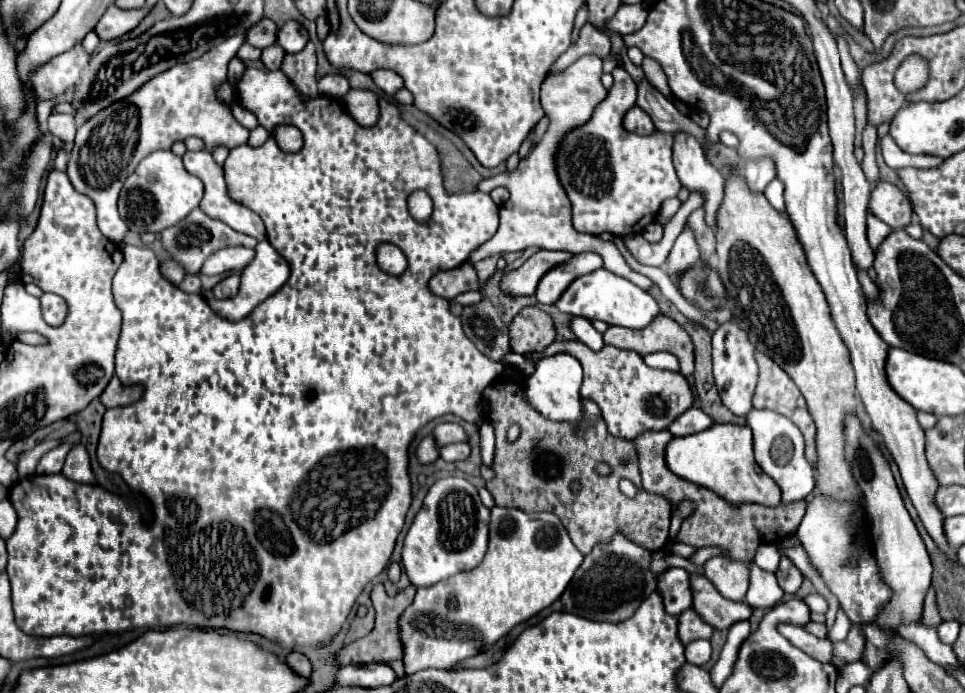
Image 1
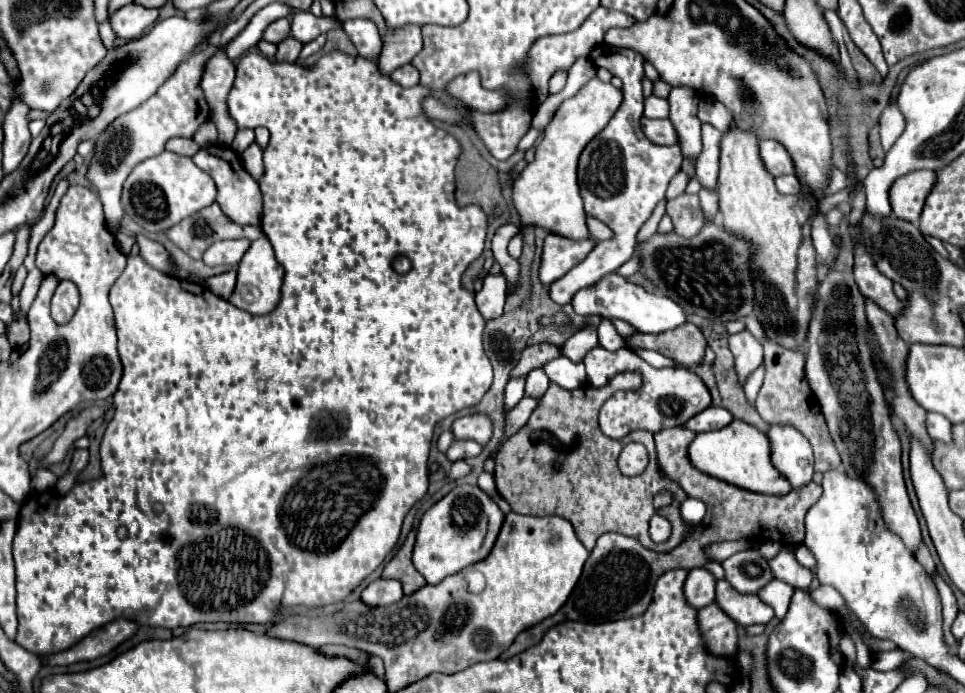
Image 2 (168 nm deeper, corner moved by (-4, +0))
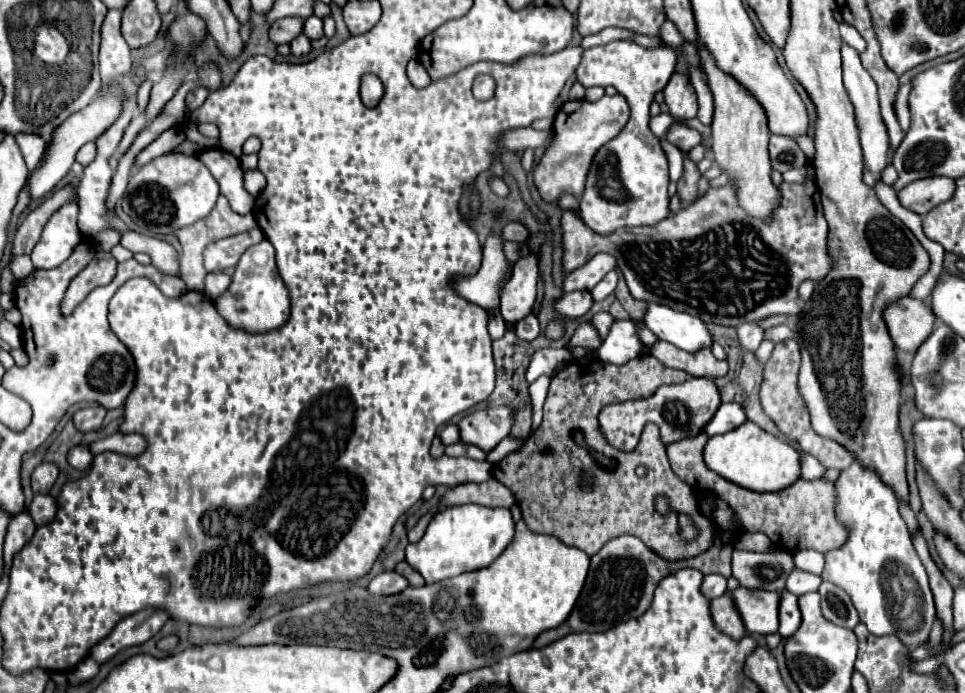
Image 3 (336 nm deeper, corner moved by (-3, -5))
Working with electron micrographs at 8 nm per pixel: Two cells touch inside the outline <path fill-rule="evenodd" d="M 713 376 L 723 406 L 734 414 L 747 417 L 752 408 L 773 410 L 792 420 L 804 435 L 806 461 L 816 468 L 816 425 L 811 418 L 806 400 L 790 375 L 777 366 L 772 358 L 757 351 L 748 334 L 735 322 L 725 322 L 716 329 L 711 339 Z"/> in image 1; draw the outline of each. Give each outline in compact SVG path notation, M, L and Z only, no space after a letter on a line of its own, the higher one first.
M725 322L716 329L711 339L713 376L716 389L723 406L734 414L747 417L753 408L752 400L759 378L759 369L755 360L756 346L748 339L748 334L735 322Z
M759 351L755 353L755 360L759 369L759 378L757 386L753 394L753 408L773 410L777 414L782 414L784 417L792 420L794 425L798 426L801 434L804 435L805 441L805 457L806 461L816 468L817 465L817 446L816 446L816 425L814 419L811 418L806 400L800 392L798 386L790 375L782 370L782 367L777 366L772 358L761 354Z

